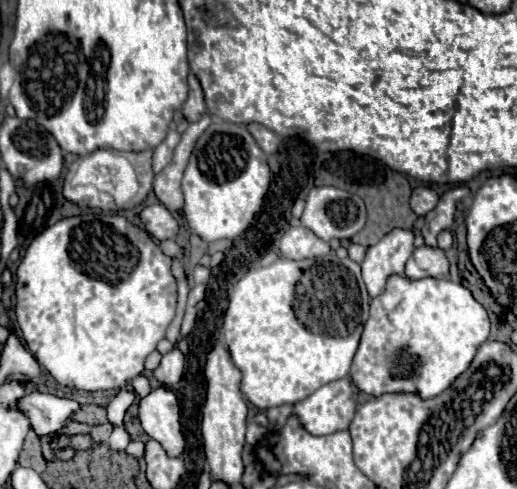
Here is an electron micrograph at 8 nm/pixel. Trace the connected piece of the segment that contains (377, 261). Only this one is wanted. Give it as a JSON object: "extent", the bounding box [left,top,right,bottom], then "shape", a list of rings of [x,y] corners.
{"extent":[362,229,414,297],"shape":[[[394,229],[384,235],[376,245],[368,247],[362,261],[362,279],[370,297],[382,295],[390,275],[402,275],[404,265],[414,251],[414,233]]]}

